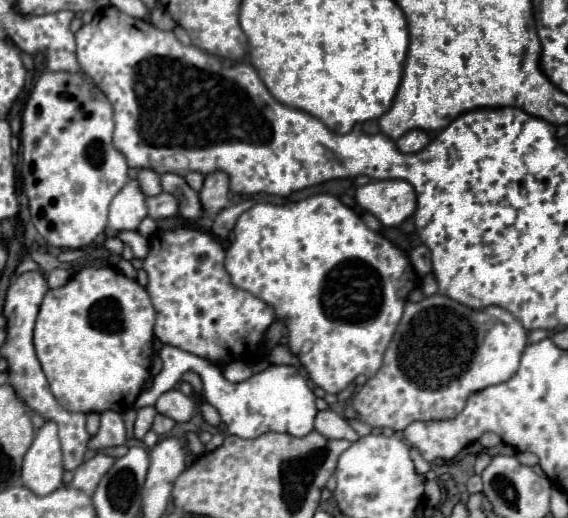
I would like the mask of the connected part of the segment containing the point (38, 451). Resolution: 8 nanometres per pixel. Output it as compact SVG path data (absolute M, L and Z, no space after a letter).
M48 420L36 432L36 438L24 456L22 482L38 496L46 496L48 492L54 492L62 486L62 476L64 466L58 440L58 426Z

